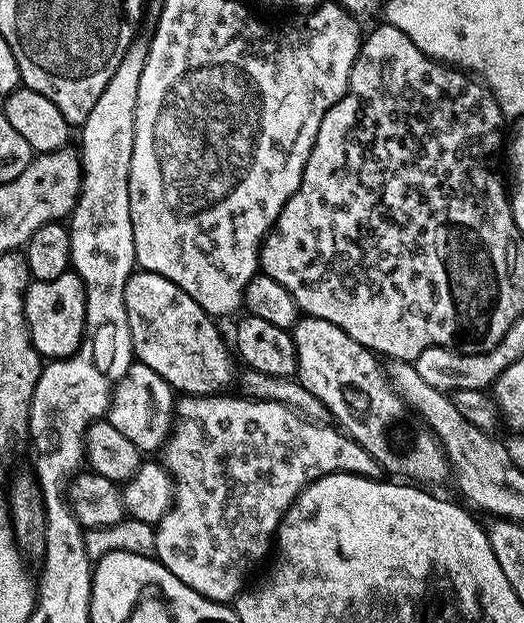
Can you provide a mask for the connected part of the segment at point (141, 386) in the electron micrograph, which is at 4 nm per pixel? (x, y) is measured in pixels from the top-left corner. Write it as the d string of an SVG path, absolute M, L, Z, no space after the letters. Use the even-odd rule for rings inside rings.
M133 364L129 368L127 375L111 391L111 409L105 415L106 421L111 422L113 428L117 428L117 432L121 432L121 436L125 436L125 440L129 440L129 444L133 444L140 452L161 449L163 441L171 434L171 439L168 440L167 447L163 450L161 464L167 469L167 473L170 474L171 481L175 483L175 501L171 503L171 510L155 526L154 557L158 558L162 566L169 568L169 572L173 572L173 576L177 576L177 580L181 580L181 584L193 588L193 592L197 592L209 600L224 604L238 598L244 587L248 585L247 577L254 572L255 565L266 554L269 554L285 512L294 504L295 498L305 487L313 484L321 476L329 475L333 471L345 474L360 474L366 478L374 479L378 479L381 474L377 460L373 460L373 456L369 456L369 452L363 454L365 448L361 448L361 444L357 444L342 432L335 432L335 435L331 438L331 466L319 466L319 433L323 430L322 425L324 423L322 421L312 420L300 414L298 410L291 410L280 402L261 402L246 396L238 396L239 398L227 397L183 396L178 399L180 402L175 406L175 398L177 399L176 391L172 390L165 380L161 380L161 376L157 376L157 372L153 372L153 368L142 364Z

